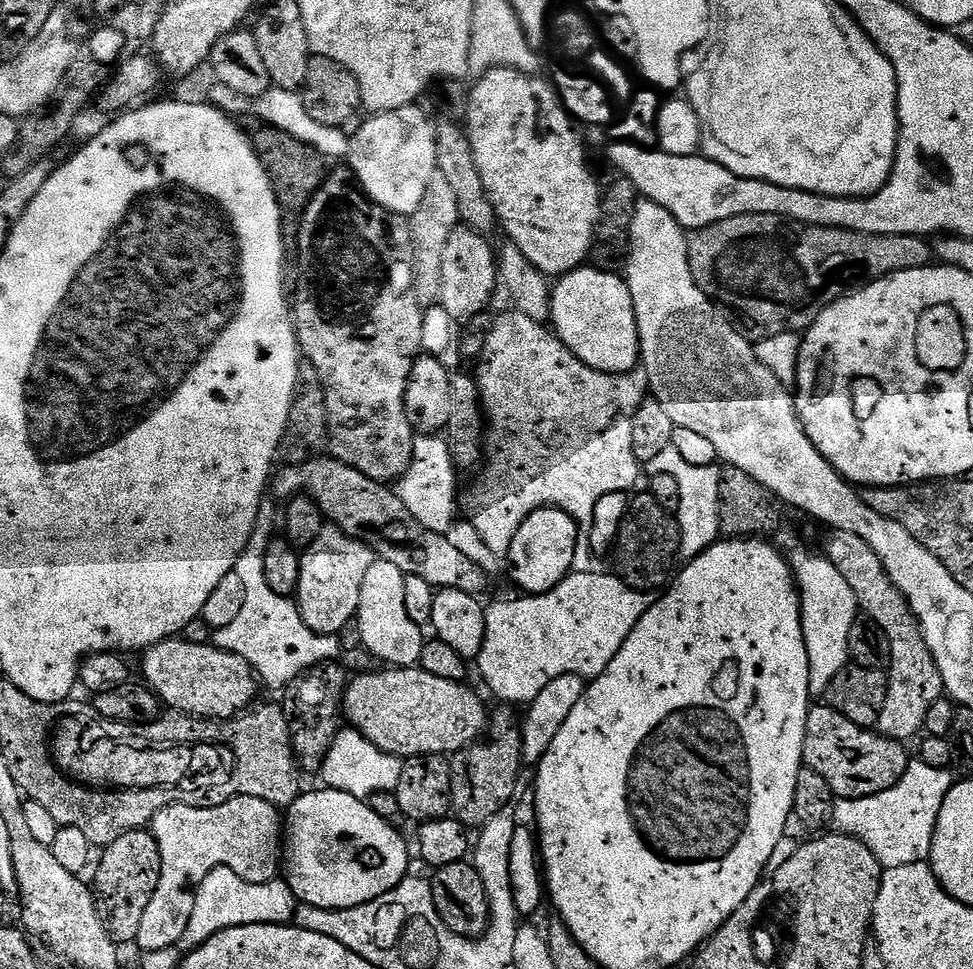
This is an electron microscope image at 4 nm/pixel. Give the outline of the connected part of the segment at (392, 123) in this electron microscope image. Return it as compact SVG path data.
M413 104L369 117L370 120L351 135L346 157L365 196L380 204L385 212L397 212L409 218L418 210L422 194L438 170L437 125L420 106Z

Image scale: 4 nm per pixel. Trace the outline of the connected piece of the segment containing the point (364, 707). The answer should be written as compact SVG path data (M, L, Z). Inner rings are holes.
M388 666L383 670L357 675L347 687L342 711L347 723L364 735L378 750L399 758L443 756L463 752L485 735L490 724L490 711L488 712L487 706L480 701L479 694L467 688L467 683L434 678L434 674L426 674L419 666Z

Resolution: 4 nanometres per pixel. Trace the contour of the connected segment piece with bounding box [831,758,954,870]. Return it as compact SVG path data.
M916 758L911 759L906 774L890 790L871 795L870 798L837 799L831 825L839 835L858 837L878 858L883 869L890 870L899 866L921 864L927 861L932 853L933 834L938 814L953 783L954 777L948 771Z

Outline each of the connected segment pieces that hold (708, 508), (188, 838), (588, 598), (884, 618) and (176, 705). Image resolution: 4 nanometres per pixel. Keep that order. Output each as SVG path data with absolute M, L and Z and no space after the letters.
M667 448L646 466L652 476L670 474L680 487L680 554L684 558L695 558L711 544L721 539L720 530L720 468L716 466L690 466L676 448Z
M236 796L213 808L174 804L163 808L152 820L150 831L158 842L162 870L158 890L142 914L135 947L141 953L179 945L182 933L194 914L194 898L200 883L216 868L234 870L246 882L265 884L282 872L282 812L262 798Z
M573 571L558 586L549 592L524 594L521 600L500 600L497 604L488 604L484 609L486 618L486 638L478 657L480 676L484 684L505 705L527 706L531 704L554 678L562 674L574 674L585 678L602 675L606 666L614 662L614 654L622 650L622 642L630 638L638 618L646 614L650 603L649 593L634 590L625 580L615 574L603 576L603 571Z
M833 531L831 535L826 549L828 560L834 562L842 578L850 582L850 590L854 590L859 611L878 622L878 626L886 630L886 638L890 638L892 661L886 669L886 706L882 706L876 728L886 738L908 742L911 736L921 735L930 706L934 706L934 702L938 702L945 695L942 674L926 646L924 635L916 623L916 616L912 613L907 598L897 590L886 574L878 554L874 554L874 550L870 550L868 543L858 538L858 534Z
M184 639L164 640L161 644L155 644L154 647L147 649L142 656L145 676L143 679L171 711L184 712L187 716L199 716L205 720L231 720L232 717L253 707L257 699L255 696L258 677L246 661L238 658L238 654L223 652L221 648L211 643L195 644L192 640Z

